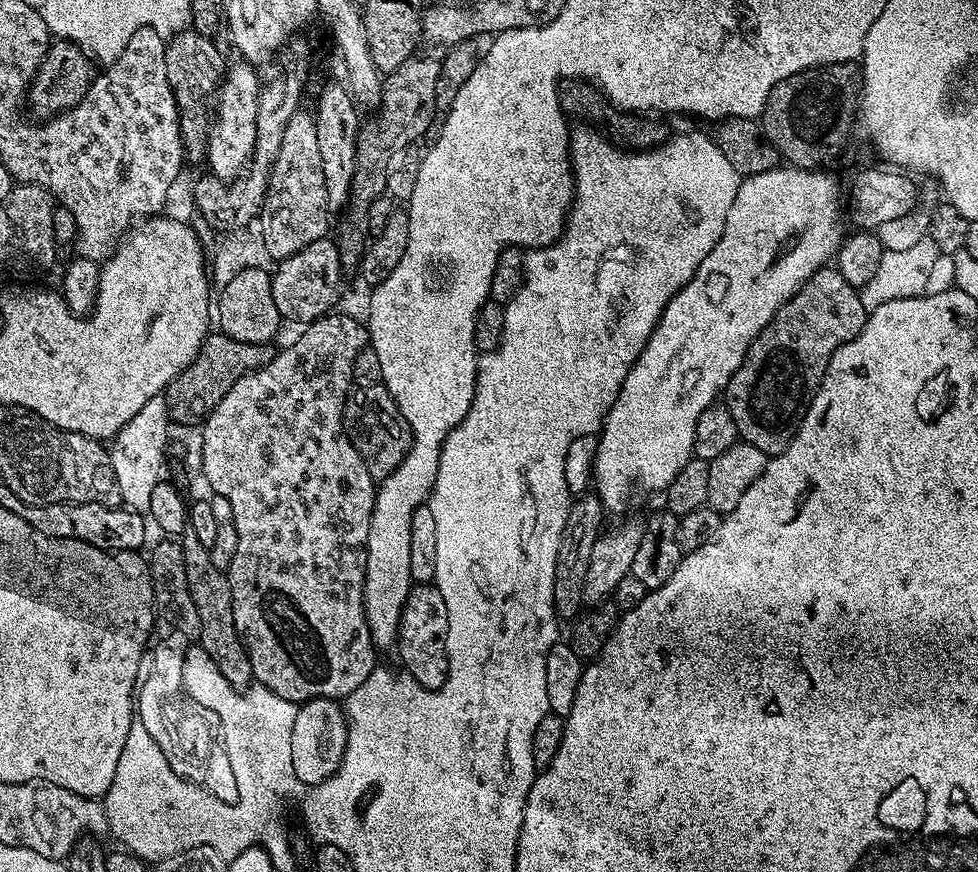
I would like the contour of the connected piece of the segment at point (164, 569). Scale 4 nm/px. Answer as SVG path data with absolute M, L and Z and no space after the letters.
M164 538L161 541L161 544L153 550L152 556L150 555L156 617L152 623L150 637L152 664L147 669L152 675L152 680L148 680L148 688L143 689L144 696L172 696L172 692L176 692L176 684L180 684L182 675L180 663L186 662L186 654L200 638L198 606L194 606L194 598L190 598L190 586L186 582L183 543L172 538Z

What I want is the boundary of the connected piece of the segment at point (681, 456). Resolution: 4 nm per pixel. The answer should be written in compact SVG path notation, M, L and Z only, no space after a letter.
M777 166L774 169L766 170L765 173L746 176L741 179L738 186L738 194L734 194L734 202L730 202L730 210L726 214L726 226L722 230L719 242L702 258L694 278L682 286L670 298L670 302L664 308L656 328L652 331L652 337L646 342L644 349L640 351L640 357L634 362L632 369L626 374L626 378L620 387L620 393L616 396L616 401L612 404L608 415L604 417L604 426L598 433L596 444L596 461L592 464L592 472L596 475L595 495L599 496L600 503L609 513L624 512L628 508L628 495L632 488L645 488L648 492L656 492L667 489L675 476L688 460L693 458L695 427L698 424L699 415L707 407L717 403L718 397L728 387L730 378L742 366L754 338L774 318L774 314L779 310L791 296L802 287L818 269L825 267L835 257L840 245L846 239L844 232L844 218L846 222L846 212L840 209L840 184L831 176L828 170L813 170L811 168L798 168L795 166Z

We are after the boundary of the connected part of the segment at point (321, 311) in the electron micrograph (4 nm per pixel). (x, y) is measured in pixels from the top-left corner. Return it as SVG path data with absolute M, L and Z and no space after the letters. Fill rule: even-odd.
M325 238L310 242L310 246L298 250L298 254L290 254L290 258L275 265L272 272L274 304L285 321L301 320L301 325L307 326L319 316L328 315L339 305L342 295L340 259L342 253L337 241Z

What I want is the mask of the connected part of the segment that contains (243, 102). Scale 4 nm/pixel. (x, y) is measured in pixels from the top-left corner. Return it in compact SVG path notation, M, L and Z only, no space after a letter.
M243 58L227 65L222 79L218 85L218 91L214 96L216 104L216 122L212 126L212 133L206 136L206 153L208 162L212 166L211 173L220 181L231 182L244 168L244 163L252 156L256 148L256 123L260 120L260 80L256 77L257 69Z

